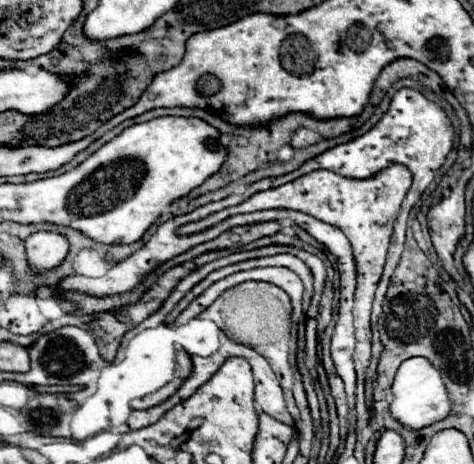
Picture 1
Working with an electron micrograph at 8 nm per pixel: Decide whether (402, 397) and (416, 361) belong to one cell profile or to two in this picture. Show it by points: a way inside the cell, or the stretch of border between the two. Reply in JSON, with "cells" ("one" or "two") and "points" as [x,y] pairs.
{"cells":"one","points":[[408,379]]}

